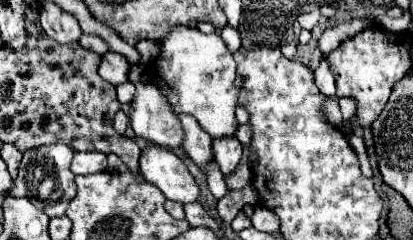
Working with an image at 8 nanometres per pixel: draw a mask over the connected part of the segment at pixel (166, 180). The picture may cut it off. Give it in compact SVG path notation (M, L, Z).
M149 146L141 152L141 174L149 184L155 184L165 198L181 204L199 200L199 184L187 170L185 162L167 148Z

